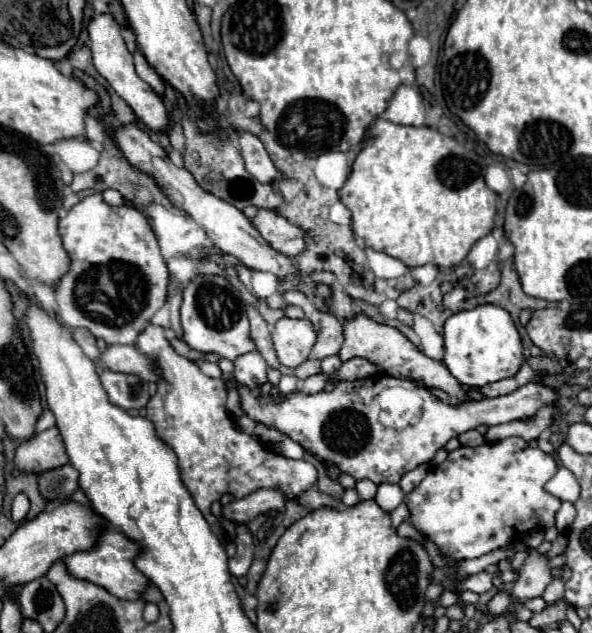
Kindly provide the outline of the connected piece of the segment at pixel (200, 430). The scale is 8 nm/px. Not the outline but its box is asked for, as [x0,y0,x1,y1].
[137,324,317,544]

